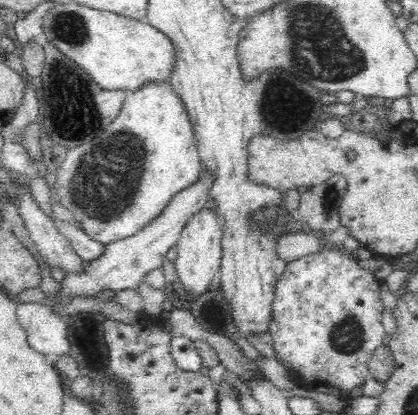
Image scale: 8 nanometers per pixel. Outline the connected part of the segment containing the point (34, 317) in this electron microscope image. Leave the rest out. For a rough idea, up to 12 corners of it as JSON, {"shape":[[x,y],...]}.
{"shape":[[46,301],[18,302],[32,349],[64,355],[66,316]]}

